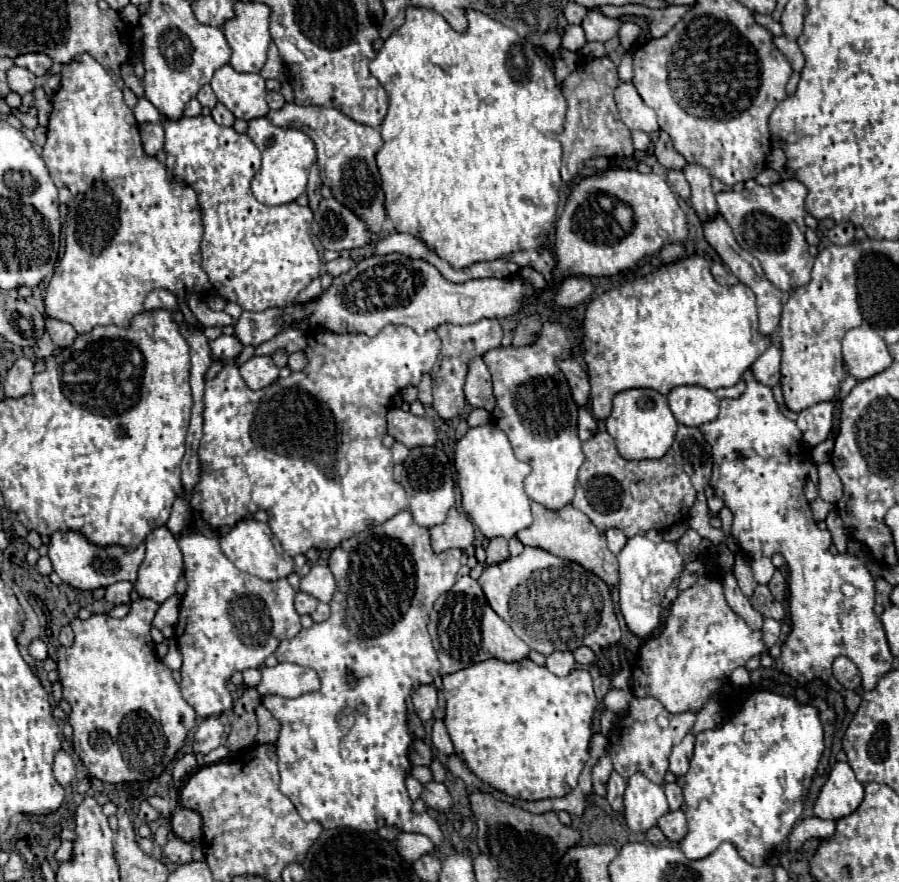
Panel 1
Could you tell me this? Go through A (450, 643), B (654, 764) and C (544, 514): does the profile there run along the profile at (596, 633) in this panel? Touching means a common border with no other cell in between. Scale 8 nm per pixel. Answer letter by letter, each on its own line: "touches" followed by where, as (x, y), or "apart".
A: touches (501, 617)
B: apart
C: touches (574, 561)

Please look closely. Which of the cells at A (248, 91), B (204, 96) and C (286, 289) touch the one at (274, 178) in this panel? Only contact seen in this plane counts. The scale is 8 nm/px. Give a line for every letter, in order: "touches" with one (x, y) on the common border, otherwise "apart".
A: touches (256, 118)
B: apart
C: touches (255, 175)

